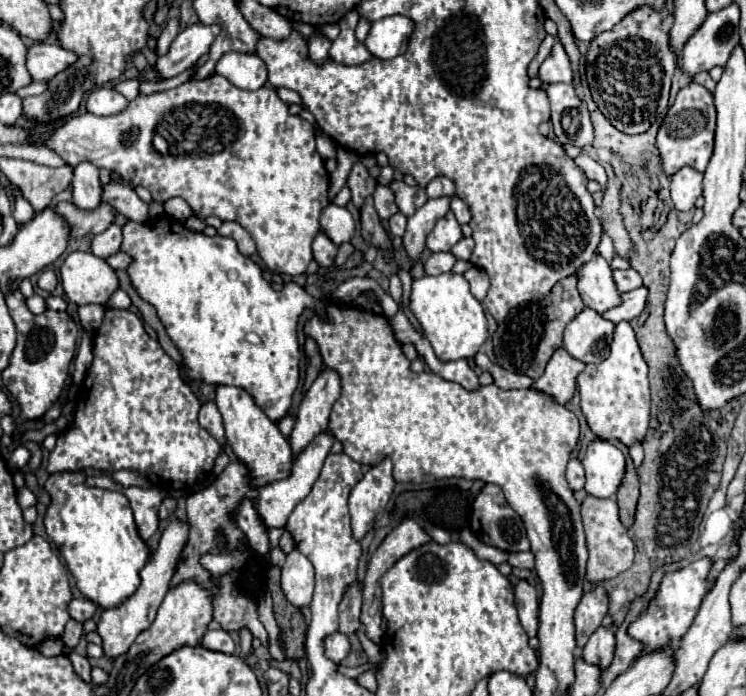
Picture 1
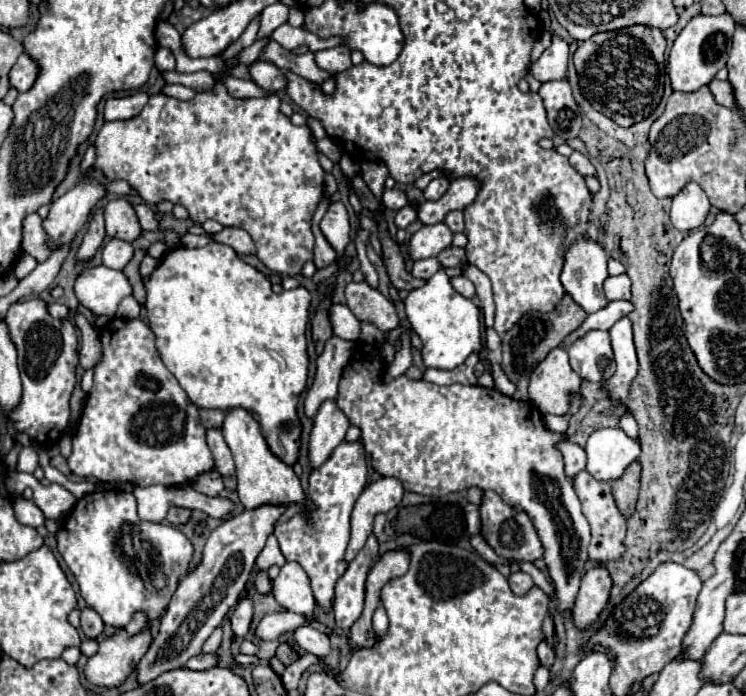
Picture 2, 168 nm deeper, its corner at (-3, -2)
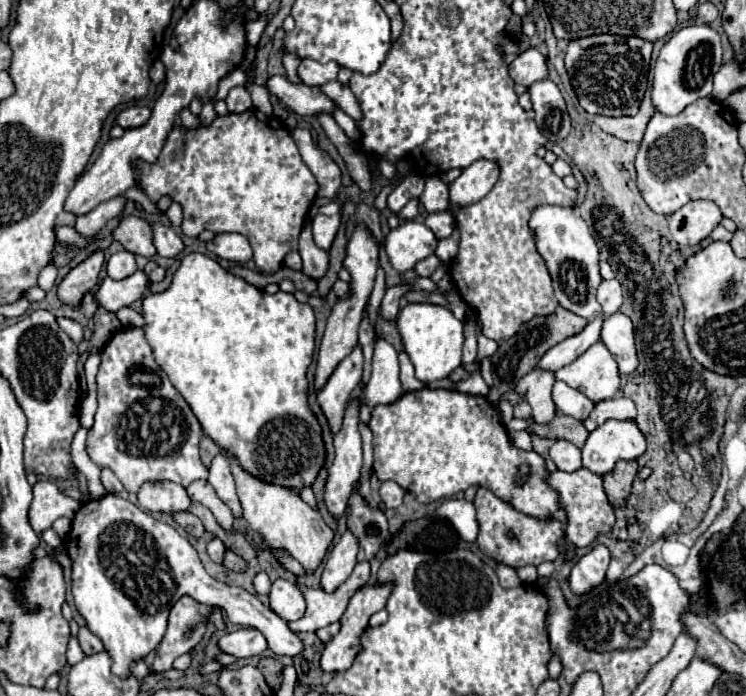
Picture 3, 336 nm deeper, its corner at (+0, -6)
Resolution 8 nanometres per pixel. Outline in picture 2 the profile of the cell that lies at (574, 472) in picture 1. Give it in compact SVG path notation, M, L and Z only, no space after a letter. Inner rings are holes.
M562 441L560 443L560 451L564 455L564 469L568 477L576 477L580 471L586 469L586 453L580 445L570 443L570 441Z

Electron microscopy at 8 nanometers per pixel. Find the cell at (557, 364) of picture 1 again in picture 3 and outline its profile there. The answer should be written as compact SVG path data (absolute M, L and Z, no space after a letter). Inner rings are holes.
M533 369L525 377L521 377L519 383L515 385L515 393L519 393L521 397L525 395L525 401L531 405L535 423L543 425L555 417L555 403L551 399L553 383L555 383L555 377L551 371Z

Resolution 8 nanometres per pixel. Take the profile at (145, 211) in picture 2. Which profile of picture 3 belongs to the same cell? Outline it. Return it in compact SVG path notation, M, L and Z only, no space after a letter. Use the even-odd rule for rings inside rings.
M153 225L153 243L161 257L177 257L185 249L181 237L165 225Z

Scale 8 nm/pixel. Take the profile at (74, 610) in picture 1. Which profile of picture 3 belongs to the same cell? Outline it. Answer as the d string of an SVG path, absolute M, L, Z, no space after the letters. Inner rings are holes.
M81 627L81 629L79 629L77 639L79 639L81 649L83 649L85 655L95 655L95 653L101 653L101 651L103 651L101 641L99 641L87 627Z

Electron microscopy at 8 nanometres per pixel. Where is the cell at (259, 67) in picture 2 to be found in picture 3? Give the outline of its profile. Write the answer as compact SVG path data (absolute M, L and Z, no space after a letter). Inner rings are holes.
M269 77L267 89L271 95L279 97L291 111L305 117L315 117L321 113L333 115L337 109L337 103L329 99L319 87L307 87L307 85L295 85L285 77Z

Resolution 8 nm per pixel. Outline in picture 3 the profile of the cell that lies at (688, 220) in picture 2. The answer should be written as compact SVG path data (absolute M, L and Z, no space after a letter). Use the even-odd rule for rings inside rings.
M689 201L677 213L669 215L669 229L679 245L699 245L721 225L721 211L713 201Z

